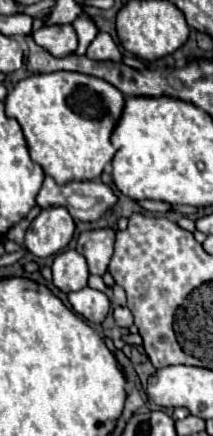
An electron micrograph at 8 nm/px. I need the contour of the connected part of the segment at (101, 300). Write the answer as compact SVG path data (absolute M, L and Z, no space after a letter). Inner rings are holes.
M84 287L80 291L68 293L68 301L78 315L90 323L102 323L110 311L110 301L102 291Z

